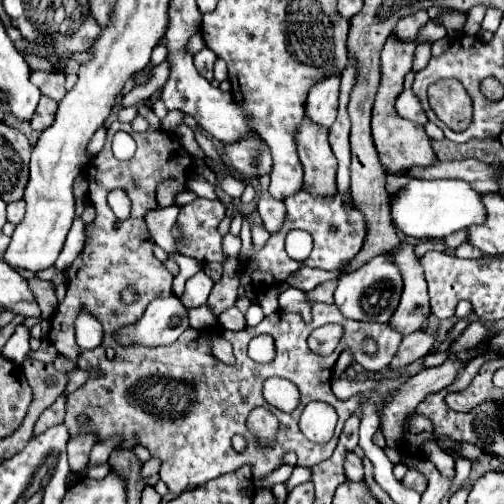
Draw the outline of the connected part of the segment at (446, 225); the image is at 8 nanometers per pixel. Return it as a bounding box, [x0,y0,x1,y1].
[389,180,485,240]

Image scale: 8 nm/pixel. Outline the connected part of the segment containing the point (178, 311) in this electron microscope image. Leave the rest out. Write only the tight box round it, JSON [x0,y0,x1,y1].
[115,296,187,348]

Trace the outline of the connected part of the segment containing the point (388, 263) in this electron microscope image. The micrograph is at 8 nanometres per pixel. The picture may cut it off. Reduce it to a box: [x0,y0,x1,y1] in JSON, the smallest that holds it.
[335,256,403,322]

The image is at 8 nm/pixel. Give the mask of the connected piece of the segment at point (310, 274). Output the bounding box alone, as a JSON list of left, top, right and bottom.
[287,261,349,290]

